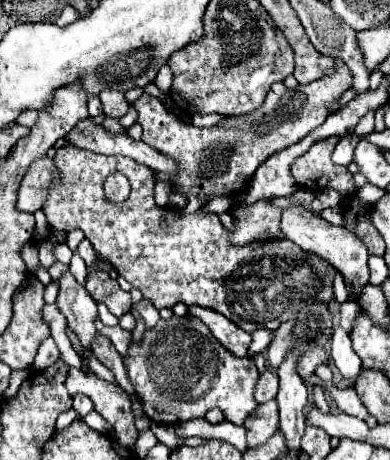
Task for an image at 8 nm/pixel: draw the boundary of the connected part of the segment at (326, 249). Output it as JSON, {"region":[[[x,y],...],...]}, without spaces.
{"region":[[[286,207],[282,211],[280,229],[282,229],[282,235],[286,239],[294,241],[304,251],[316,253],[318,257],[326,259],[330,265],[334,265],[346,277],[346,281],[352,283],[352,285],[348,285],[348,289],[350,289],[350,301],[354,301],[354,299],[360,297],[362,289],[368,285],[368,257],[370,255],[368,255],[368,249],[360,243],[358,237],[354,237],[344,227],[336,227],[336,225],[324,221],[318,213],[314,213],[308,207]]]}

